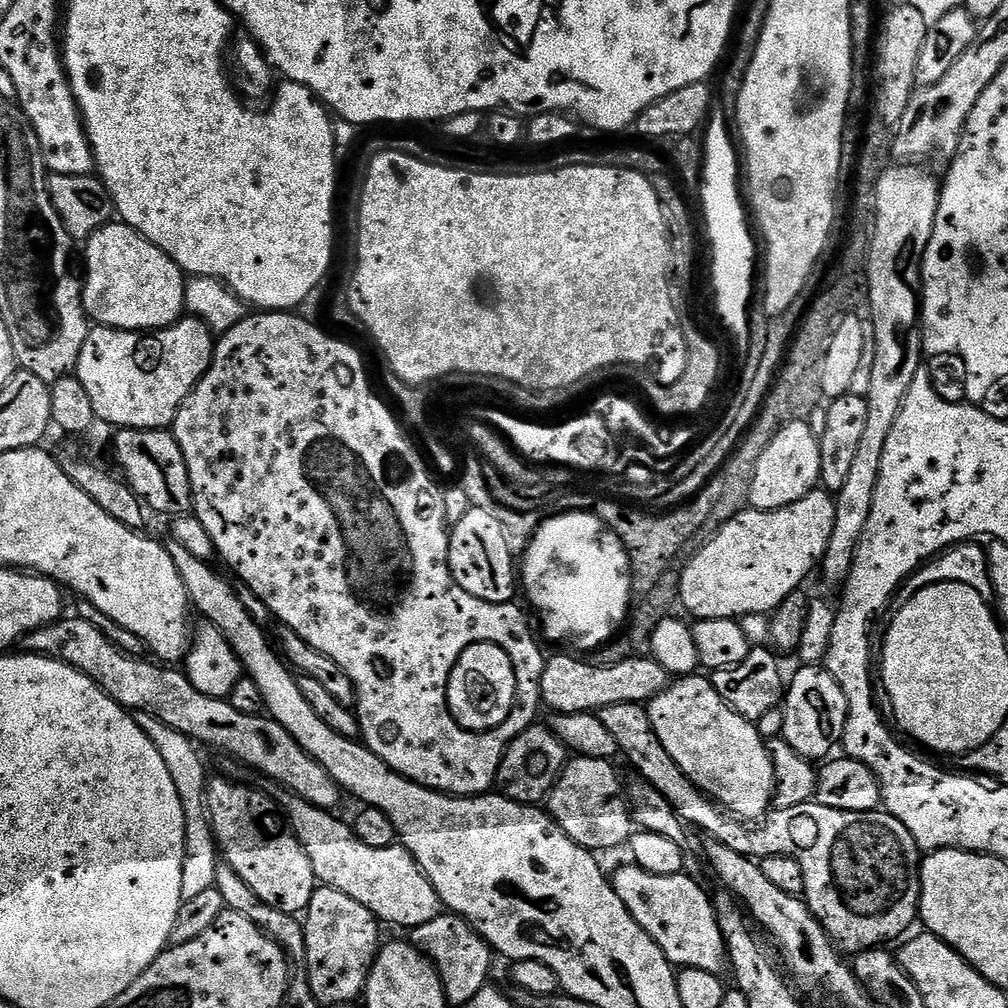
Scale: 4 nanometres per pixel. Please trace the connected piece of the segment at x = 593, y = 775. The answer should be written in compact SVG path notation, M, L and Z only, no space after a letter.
M577 755L565 764L558 782L546 797L547 811L557 826L578 846L593 854L607 848L627 845L634 833L634 817L626 795L626 784L620 781L612 760Z

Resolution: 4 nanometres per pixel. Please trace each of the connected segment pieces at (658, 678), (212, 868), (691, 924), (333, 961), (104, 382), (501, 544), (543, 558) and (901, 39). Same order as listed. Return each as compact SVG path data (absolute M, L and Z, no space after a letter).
M639 654L611 664L598 666L584 660L575 660L572 656L556 656L547 661L540 679L540 699L553 709L553 713L591 712L599 713L601 708L614 706L614 702L634 702L644 704L653 700L657 694L667 688L670 673L655 658L643 660Z
M144 711L133 712L132 717L157 747L158 754L161 755L166 764L166 770L169 771L170 778L177 787L178 798L181 799L183 820L186 822L184 861L182 862L182 901L186 901L197 894L203 894L205 890L216 887L218 866L222 862L216 838L212 835L212 823L207 814L208 774L197 752L199 749L187 736L158 722L156 718Z
M631 866L611 873L613 890L622 898L626 910L650 934L650 938L666 954L674 966L681 969L697 968L712 973L723 973L729 963L726 936L720 932L717 909L713 897L704 893L699 879L687 874L662 877L648 873L644 868Z
M320 886L310 898L302 923L304 954L308 964L306 979L316 1001L321 1006L359 1001L364 995L364 987L368 985L376 953L382 947L382 925L376 915L366 910L362 902L354 902L354 898L342 894L342 890Z
M181 318L168 328L159 330L125 330L96 326L91 329L78 354L74 375L86 386L94 405L97 421L105 420L122 428L167 429L175 425L182 402L196 389L196 383L208 373L212 365L214 333L207 324L195 318Z
M473 506L448 533L448 565L454 582L491 604L513 603L516 588L518 592L518 568L512 565L512 548L504 533L504 524L485 506Z
M591 511L560 512L555 515L545 524L543 521L527 541L529 544L528 553L524 556L524 568L522 564L522 588L528 591L528 600L536 607L544 623L544 632L550 639L569 644L572 648L596 650L607 645L617 635L616 627L620 623L623 625L629 615L632 563L628 561L628 551L622 541Z
M898 5L893 7L884 20L884 25L879 25L878 39L874 44L874 73L876 72L876 89L870 92L870 108L880 115L880 120L889 130L895 129L902 117L906 114L906 106L910 106L912 93L916 91L916 71L918 70L918 54L922 54L922 42L926 42L929 26L922 13L912 6Z

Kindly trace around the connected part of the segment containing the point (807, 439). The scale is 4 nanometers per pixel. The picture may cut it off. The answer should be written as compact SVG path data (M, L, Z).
M795 420L782 430L766 446L762 458L758 458L754 470L754 482L750 482L749 505L758 512L773 512L790 506L806 494L817 491L822 470L820 438L814 434L808 420Z

